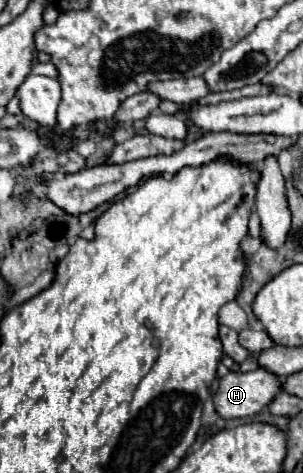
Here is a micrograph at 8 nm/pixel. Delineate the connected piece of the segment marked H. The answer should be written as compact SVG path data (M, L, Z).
M258 368L254 372L242 374L242 372L228 372L224 378L218 378L218 384L212 392L212 402L214 402L214 410L218 416L222 416L224 420L230 418L246 418L246 416L254 416L258 414L278 392L280 392L280 380L264 370Z

